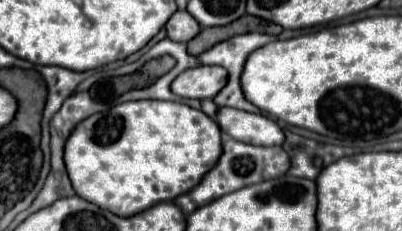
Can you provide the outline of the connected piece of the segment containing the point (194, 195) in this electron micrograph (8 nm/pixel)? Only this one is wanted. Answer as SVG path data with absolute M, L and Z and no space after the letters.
M230 138L230 140L226 140L222 144L222 150L224 152L222 152L220 160L202 178L202 182L194 190L190 190L190 192L186 192L186 194L182 194L182 196L178 196L174 200L176 206L184 214L190 214L196 208L200 208L204 204L210 204L212 200L220 198L224 194L230 194L230 192L234 192L238 188L244 188L244 186L250 186L250 184L256 184L256 182L262 182L262 180L268 180L268 178L278 178L278 176L286 174L286 170L290 166L290 158L288 158L288 154L284 152L282 146L270 146L270 148L252 146L252 144L244 144L244 142L238 142L238 140Z

